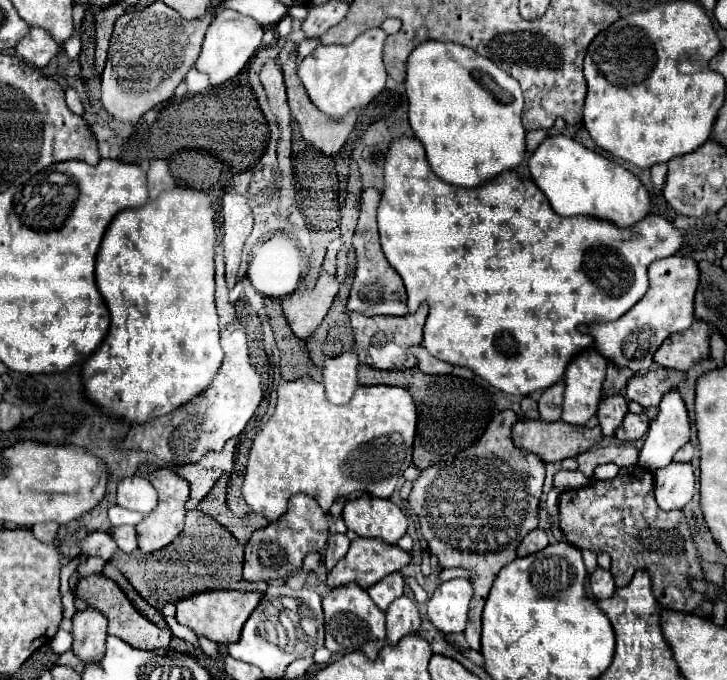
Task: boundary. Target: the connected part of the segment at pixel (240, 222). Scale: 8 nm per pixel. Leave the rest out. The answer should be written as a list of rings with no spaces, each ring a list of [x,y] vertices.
[[[237,192],[223,196],[223,254],[225,268],[239,268],[241,248],[253,230],[253,212],[247,198]]]

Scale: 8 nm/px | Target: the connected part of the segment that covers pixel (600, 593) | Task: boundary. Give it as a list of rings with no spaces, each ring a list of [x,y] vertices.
[[[597,566],[593,572],[591,572],[591,590],[593,590],[593,596],[597,600],[605,600],[609,598],[613,592],[615,592],[615,582],[613,582],[613,576],[609,570]]]

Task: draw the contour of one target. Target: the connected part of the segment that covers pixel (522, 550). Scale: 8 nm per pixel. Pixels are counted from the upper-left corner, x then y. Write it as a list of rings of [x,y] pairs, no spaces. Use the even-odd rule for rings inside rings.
[[[535,528],[533,532],[529,532],[529,534],[521,540],[521,544],[519,544],[519,548],[517,548],[517,556],[535,554],[535,552],[543,550],[547,544],[549,544],[549,534],[547,534],[545,530],[541,530],[541,528]]]

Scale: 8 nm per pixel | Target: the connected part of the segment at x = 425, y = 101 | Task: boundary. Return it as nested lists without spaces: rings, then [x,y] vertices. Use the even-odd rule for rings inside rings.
[[[429,40],[409,56],[405,80],[409,124],[421,140],[433,172],[453,186],[479,188],[505,170],[515,170],[525,158],[525,128],[521,124],[523,94],[519,82],[505,72],[495,80],[491,78],[495,70],[499,68],[491,60],[453,42]],[[487,82],[493,82],[493,86],[511,86],[511,102],[499,102],[493,92],[485,90]]]

